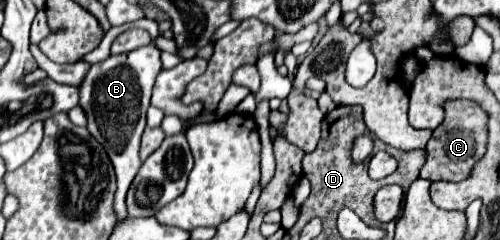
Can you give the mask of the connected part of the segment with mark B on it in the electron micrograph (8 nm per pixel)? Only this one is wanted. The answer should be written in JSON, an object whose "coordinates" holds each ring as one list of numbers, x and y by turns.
{"coordinates":[[146,44,132,52,110,56,100,64,92,64,88,76,80,84,80,106,88,114,88,130,104,146,116,168,118,190,114,196,114,212,118,222,128,218,124,198,136,172,140,170,140,136,146,126,146,110,150,106,152,86,160,70,160,50,154,44]]}

